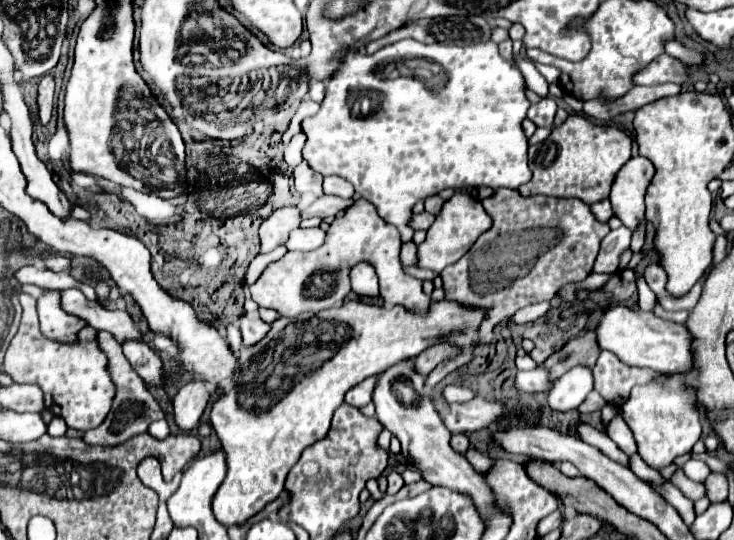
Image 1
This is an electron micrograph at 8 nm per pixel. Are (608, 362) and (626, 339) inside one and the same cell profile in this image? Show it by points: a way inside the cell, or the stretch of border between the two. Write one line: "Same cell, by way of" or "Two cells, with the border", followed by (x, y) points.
Two cells, with the border (602, 349), (616, 354), (617, 358), (630, 368), (653, 369), (664, 375)

